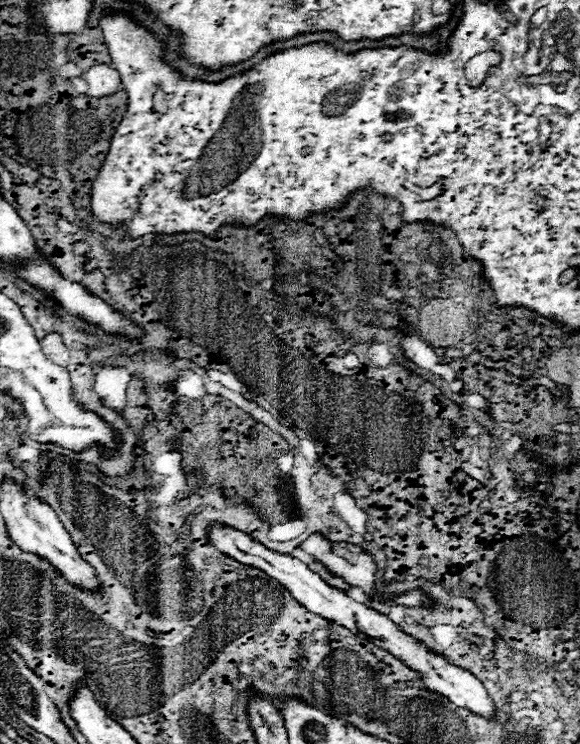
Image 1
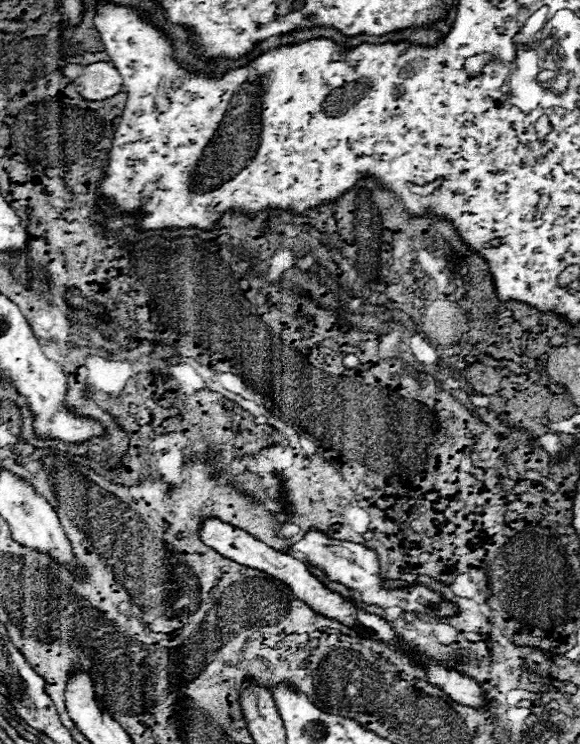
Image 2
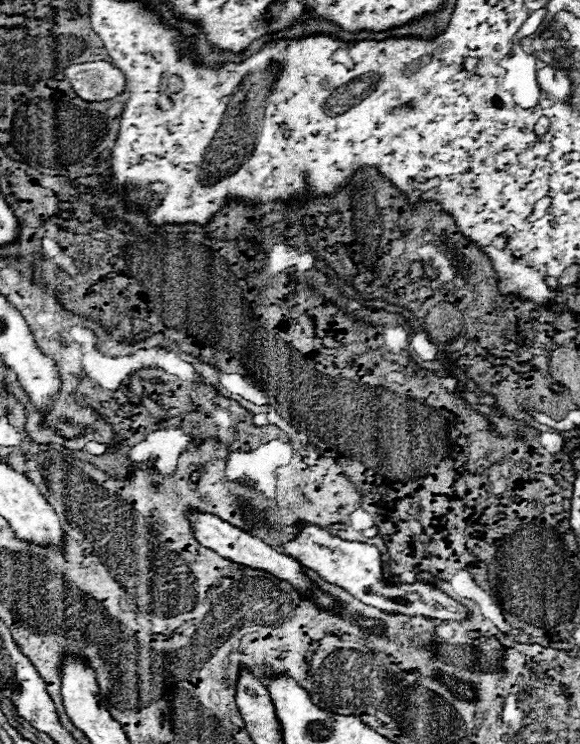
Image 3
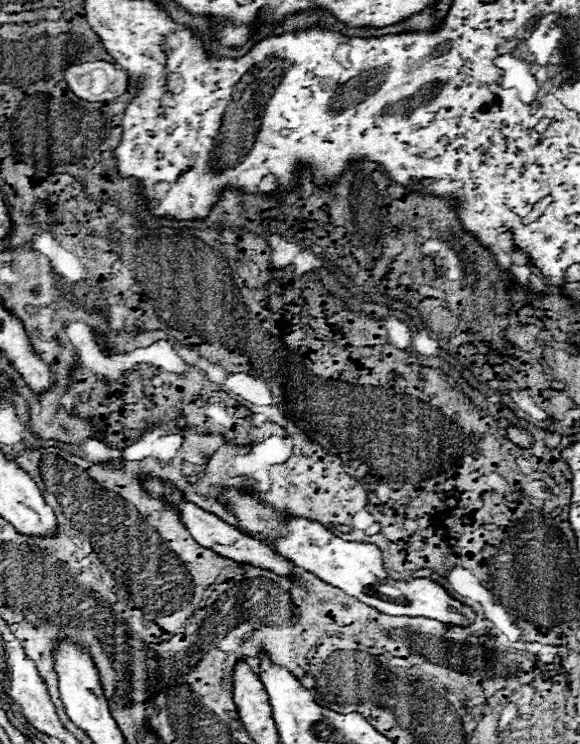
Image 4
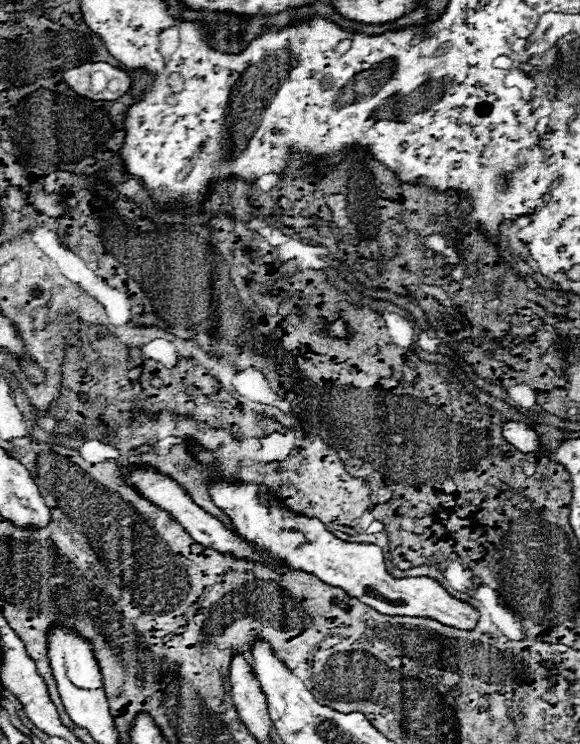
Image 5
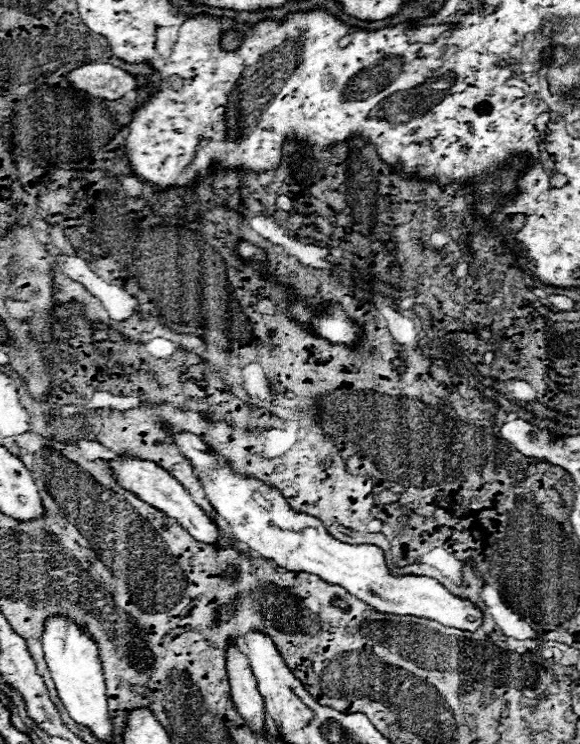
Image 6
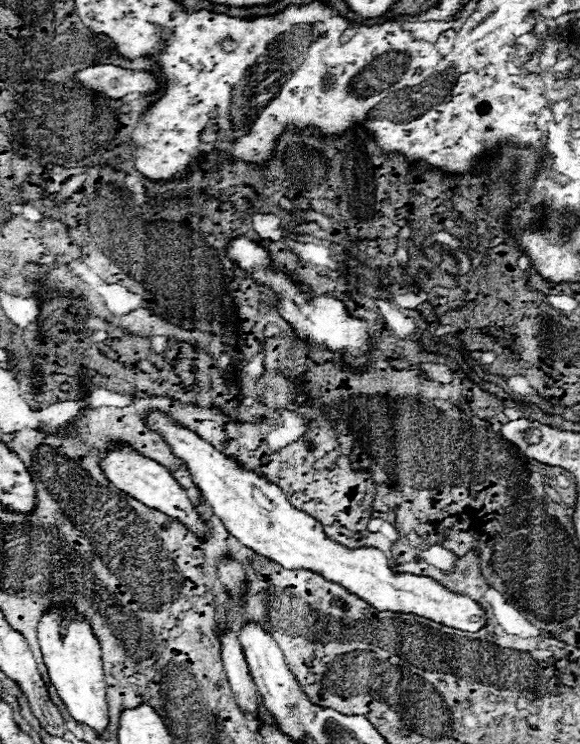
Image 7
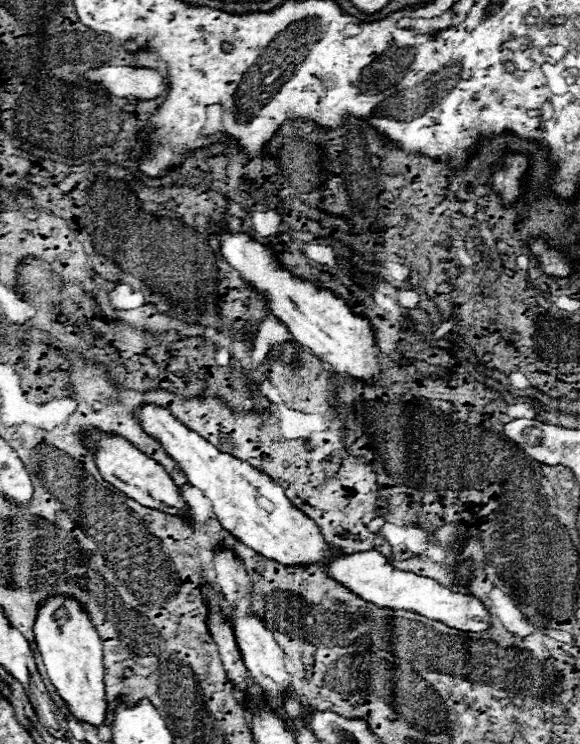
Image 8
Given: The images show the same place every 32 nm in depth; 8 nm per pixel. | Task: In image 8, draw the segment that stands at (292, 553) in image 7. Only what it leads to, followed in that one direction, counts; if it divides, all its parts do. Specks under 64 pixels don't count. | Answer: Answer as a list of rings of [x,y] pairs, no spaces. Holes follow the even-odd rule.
[[[144,404],[134,412],[134,418],[142,430],[150,438],[158,440],[168,456],[182,468],[188,482],[212,502],[216,518],[242,544],[286,566],[320,562],[326,558],[328,546],[324,544],[318,526],[284,496],[284,490],[270,476],[226,452],[220,452],[178,422],[166,408]],[[376,550],[336,558],[330,566],[330,574],[340,584],[350,588],[354,594],[358,594],[360,598],[364,598],[368,602],[374,602],[380,608],[404,608],[410,612],[420,612],[422,616],[440,620],[440,622],[448,624],[450,628],[456,628],[462,632],[482,632],[492,626],[488,608],[476,596],[462,594],[462,592],[450,592],[448,588],[440,586],[432,578],[396,570]]]

